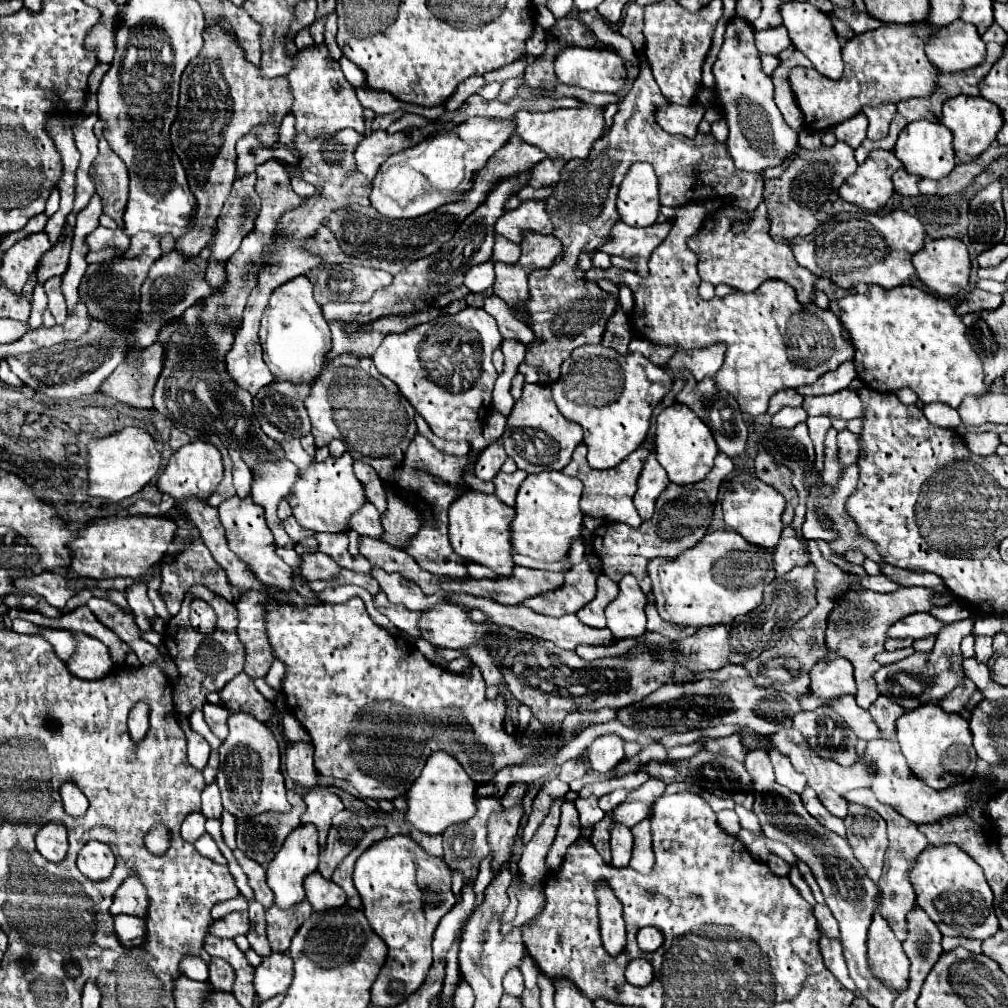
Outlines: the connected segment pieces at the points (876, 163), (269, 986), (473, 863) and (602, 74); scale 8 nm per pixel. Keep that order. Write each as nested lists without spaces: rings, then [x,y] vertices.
[[[872,150],[864,164],[856,168],[854,174],[846,178],[846,182],[838,188],[840,198],[860,206],[862,210],[876,212],[880,210],[888,198],[894,194],[894,186],[890,184],[890,176],[902,168],[900,160],[890,150]]]
[[[270,954],[262,958],[254,974],[254,988],[264,1002],[276,994],[286,992],[292,982],[292,960],[286,954]]]
[[[480,798],[476,802],[478,812],[466,820],[466,824],[454,824],[450,826],[442,838],[444,838],[444,862],[450,870],[466,870],[466,880],[476,878],[480,862],[490,854],[488,842],[486,842],[486,822],[492,812],[498,812],[502,808],[498,798]]]
[[[564,48],[556,62],[556,76],[562,84],[572,84],[572,86],[580,86],[592,92],[610,92],[616,94],[622,90],[628,74],[626,74],[626,66],[624,60],[606,48]]]

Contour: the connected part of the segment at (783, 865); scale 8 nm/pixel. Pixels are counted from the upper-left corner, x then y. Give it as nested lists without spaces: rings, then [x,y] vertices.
[[[774,854],[768,856],[768,866],[770,866],[770,870],[778,876],[786,876],[788,872],[790,872],[790,868],[792,868],[786,860],[782,860],[782,858],[774,856]]]

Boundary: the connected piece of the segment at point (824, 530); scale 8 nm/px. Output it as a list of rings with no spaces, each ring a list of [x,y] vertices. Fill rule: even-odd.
[[[812,506],[808,508],[806,524],[802,526],[802,532],[804,532],[806,538],[822,538],[822,540],[826,540],[826,542],[836,536],[836,532],[830,530],[830,524],[824,524],[824,522],[820,522],[820,520],[816,518],[816,512],[814,512]]]

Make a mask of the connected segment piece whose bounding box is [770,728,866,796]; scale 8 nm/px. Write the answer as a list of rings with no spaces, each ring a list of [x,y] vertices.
[[[782,728],[778,734],[774,734],[770,738],[770,744],[774,750],[780,750],[782,754],[786,754],[794,768],[798,768],[802,774],[806,774],[806,778],[810,780],[808,786],[814,788],[816,792],[824,792],[824,790],[834,790],[838,794],[846,794],[848,790],[854,790],[854,788],[866,788],[866,776],[862,776],[862,772],[858,772],[858,768],[844,768],[832,760],[824,760],[820,756],[814,754],[814,750],[806,744],[806,740],[802,738],[802,734],[796,730],[796,728]]]

